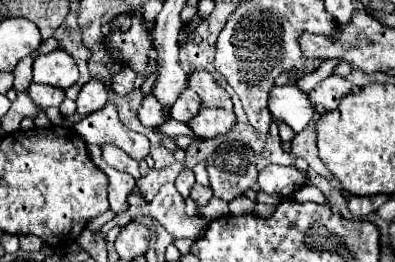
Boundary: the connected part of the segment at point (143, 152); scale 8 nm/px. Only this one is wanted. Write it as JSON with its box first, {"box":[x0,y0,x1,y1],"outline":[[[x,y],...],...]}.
{"box":[75,103,149,161],"outline":[[[107,103],[107,107],[103,107],[101,111],[83,117],[75,125],[75,131],[87,143],[97,143],[97,145],[111,143],[111,145],[123,149],[135,161],[141,161],[149,155],[149,139],[141,133],[127,129],[121,123],[113,103]]]}

